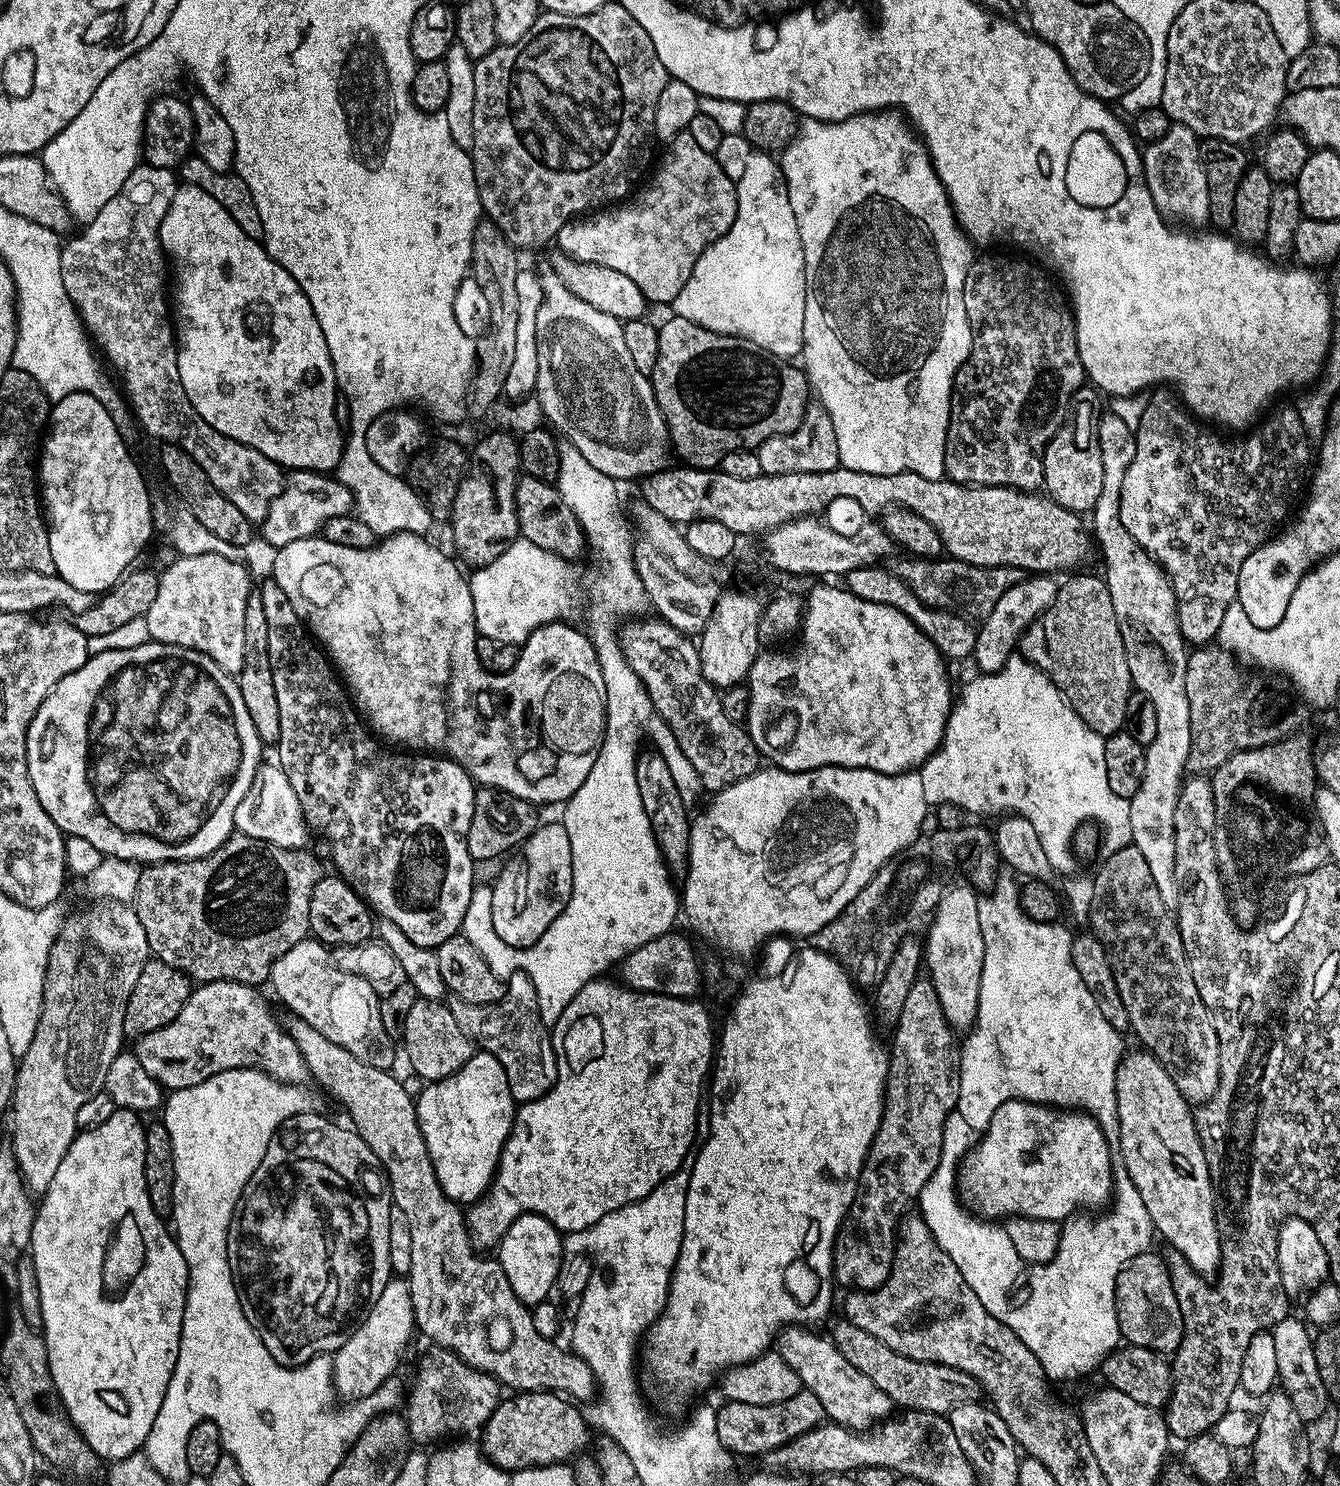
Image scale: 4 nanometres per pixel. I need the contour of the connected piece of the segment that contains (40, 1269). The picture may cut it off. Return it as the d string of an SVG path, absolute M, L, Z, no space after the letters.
M117 1108L102 1126L83 1129L66 1150L66 1158L54 1174L47 1177L48 1189L44 1192L44 1201L35 1209L35 1220L32 1228L30 1257L37 1268L38 1282L41 1288L41 1318L43 1320L42 1335L48 1351L50 1374L54 1378L56 1392L60 1395L60 1403L72 1419L73 1426L80 1431L82 1438L94 1450L94 1454L104 1462L125 1460L130 1454L141 1451L148 1441L150 1430L154 1426L154 1418L158 1418L158 1410L162 1410L162 1398L166 1398L166 1390L170 1386L170 1378L178 1362L178 1350L182 1338L182 1318L186 1310L188 1297L188 1267L186 1258L182 1258L182 1250L176 1244L176 1237L169 1225L163 1224L161 1213L154 1210L150 1202L150 1194L146 1186L146 1127L145 1121L129 1108Z

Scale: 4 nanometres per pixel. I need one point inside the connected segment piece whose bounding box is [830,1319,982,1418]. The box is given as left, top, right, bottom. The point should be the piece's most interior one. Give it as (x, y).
(925, 1387)

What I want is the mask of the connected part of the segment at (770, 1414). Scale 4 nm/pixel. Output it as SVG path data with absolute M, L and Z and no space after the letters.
M805 1388L791 1398L766 1406L754 1406L753 1403L732 1400L725 1401L722 1406L717 1409L718 1436L722 1444L736 1456L740 1454L765 1455L796 1440L802 1434L808 1433L810 1429L819 1427L826 1418L822 1402L819 1402L818 1398Z

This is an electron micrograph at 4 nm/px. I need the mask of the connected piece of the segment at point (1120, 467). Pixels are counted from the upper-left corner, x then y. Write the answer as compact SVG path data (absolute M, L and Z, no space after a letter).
M1110 410L1105 411L1103 416L1104 413L1095 421L1103 475L1101 497L1090 512L1091 527L1098 552L1100 548L1104 555L1102 575L1108 583L1110 602L1114 602L1114 614L1120 623L1132 687L1137 692L1144 692L1146 698L1154 702L1158 718L1158 734L1154 734L1154 742L1146 745L1144 750L1146 774L1142 774L1142 786L1138 786L1138 794L1128 801L1130 826L1127 832L1132 836L1135 848L1142 850L1142 858L1146 858L1150 866L1150 875L1154 877L1154 886L1158 886L1158 894L1162 894L1165 905L1172 906L1180 898L1174 858L1174 810L1186 780L1186 765L1192 749L1190 702L1186 694L1186 666L1190 652L1178 626L1172 585L1160 565L1132 541L1120 524L1120 483L1136 445L1134 430Z

